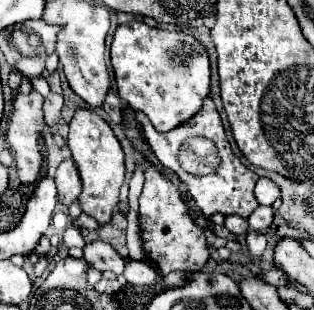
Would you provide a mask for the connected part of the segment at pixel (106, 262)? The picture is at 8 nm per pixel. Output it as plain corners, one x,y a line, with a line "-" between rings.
95,240
91,244
85,246
85,260
89,264
89,268
95,268
99,272
105,272
105,270
111,270
115,272
117,276
123,274
125,270
125,260
113,250
113,246
109,246
107,242
101,242
101,240

